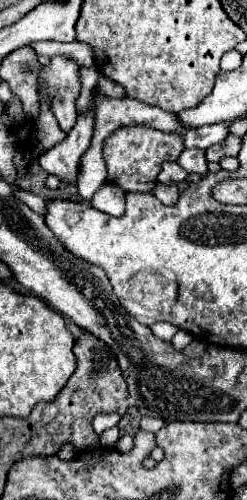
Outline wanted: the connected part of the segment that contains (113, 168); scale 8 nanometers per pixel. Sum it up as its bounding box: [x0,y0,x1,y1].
[104,128,184,192]

